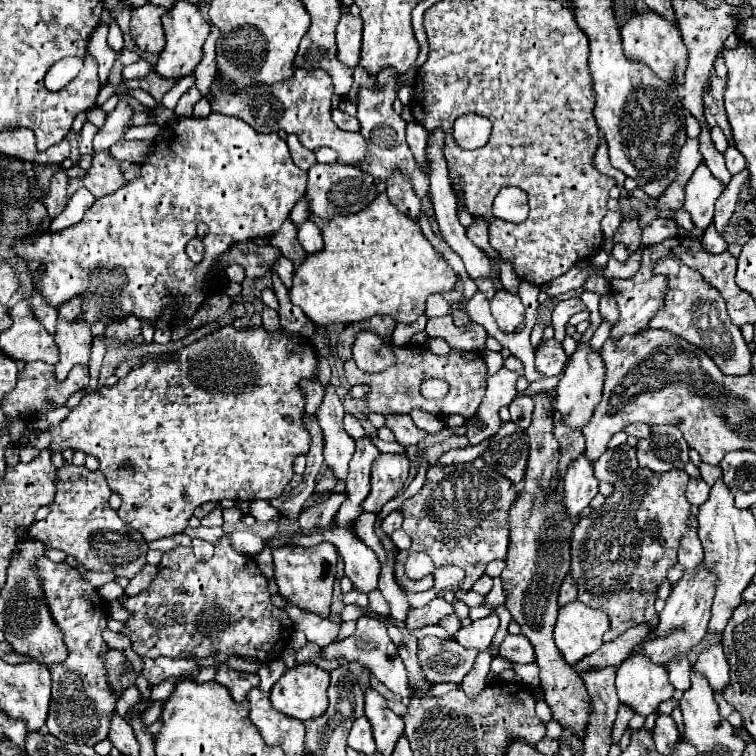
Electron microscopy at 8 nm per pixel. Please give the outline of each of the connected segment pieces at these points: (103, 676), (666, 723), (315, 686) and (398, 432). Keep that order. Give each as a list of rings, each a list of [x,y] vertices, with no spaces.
[[[43,557],[41,561],[37,561],[37,571],[41,571],[41,579],[45,585],[45,597],[49,601],[49,611],[53,613],[53,619],[61,627],[63,641],[69,651],[69,655],[63,663],[47,665],[51,679],[53,679],[53,697],[51,697],[51,705],[49,705],[47,729],[51,731],[51,735],[55,735],[59,739],[95,745],[107,737],[111,713],[117,703],[117,695],[113,693],[113,689],[107,683],[109,675],[107,675],[107,665],[105,665],[105,657],[103,657],[105,651],[109,651],[109,647],[105,645],[105,641],[101,637],[101,633],[107,629],[109,603],[99,595],[99,591],[93,585],[89,585],[89,581],[83,579],[83,575],[75,567],[71,567],[67,563],[53,563],[47,557]]]
[[[661,713],[657,717],[657,723],[655,723],[655,729],[653,729],[653,739],[655,739],[655,745],[657,745],[657,751],[667,755],[673,751],[675,743],[679,741],[679,731],[677,731],[677,725],[673,721],[671,715],[665,715]]]
[[[299,663],[287,669],[271,687],[273,709],[307,721],[319,717],[327,709],[329,673],[313,663]]]
[[[409,415],[405,417],[387,417],[385,425],[395,433],[395,439],[403,445],[417,445],[421,441],[427,439],[429,433],[425,433],[423,429],[419,429]]]

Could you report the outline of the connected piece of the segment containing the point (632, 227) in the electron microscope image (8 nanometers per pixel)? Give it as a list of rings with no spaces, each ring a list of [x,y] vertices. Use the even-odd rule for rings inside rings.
[[[635,217],[635,219],[623,219],[621,225],[619,225],[619,229],[613,235],[613,243],[625,243],[631,253],[635,249],[639,249],[639,245],[641,245],[639,217]]]

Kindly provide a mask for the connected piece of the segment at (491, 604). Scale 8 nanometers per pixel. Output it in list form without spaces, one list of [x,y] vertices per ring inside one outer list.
[[[495,579],[495,581],[493,581],[493,589],[491,589],[491,593],[485,597],[485,607],[495,609],[495,607],[499,607],[503,601],[505,601],[505,595],[503,595],[501,581]]]

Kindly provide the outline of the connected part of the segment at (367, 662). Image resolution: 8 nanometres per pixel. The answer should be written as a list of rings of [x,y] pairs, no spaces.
[[[371,617],[357,619],[355,633],[351,637],[347,637],[345,641],[341,641],[341,643],[327,645],[323,649],[323,655],[325,657],[335,657],[335,659],[345,657],[347,661],[363,663],[387,689],[391,689],[399,697],[409,697],[411,693],[417,693],[417,689],[409,687],[409,679],[407,679],[407,673],[405,673],[403,661],[399,659],[399,651],[397,651],[397,647],[393,645],[393,641],[387,635],[387,627],[377,619],[371,619]]]

